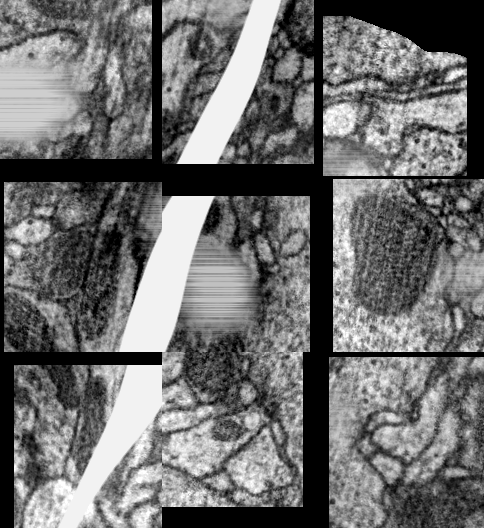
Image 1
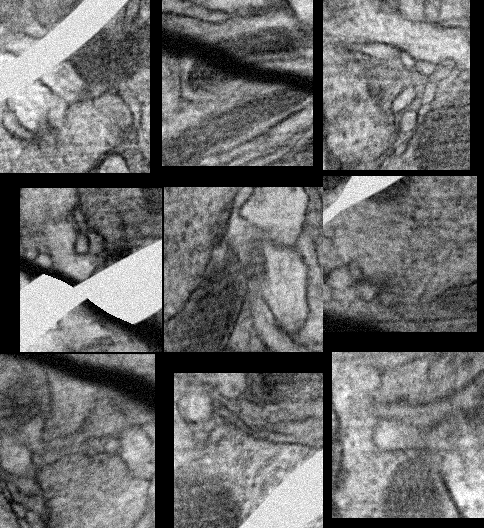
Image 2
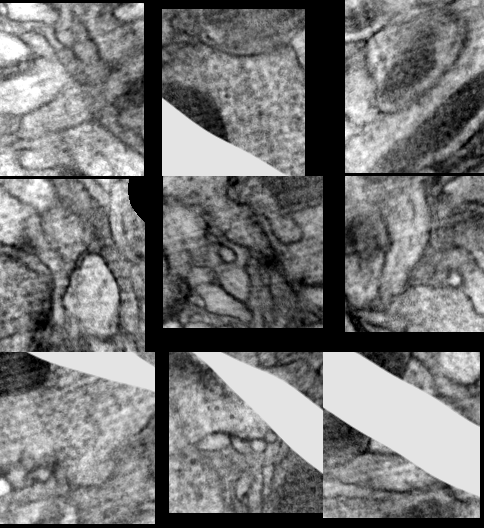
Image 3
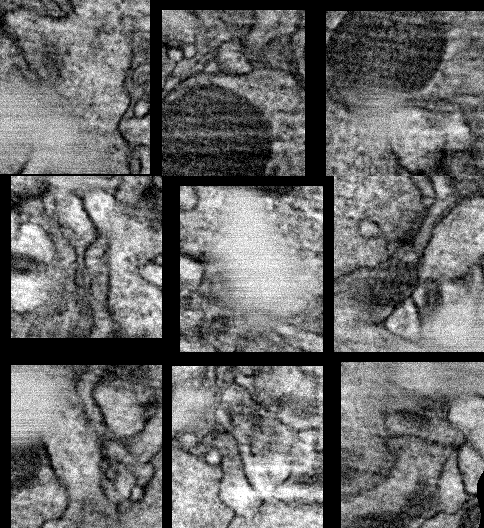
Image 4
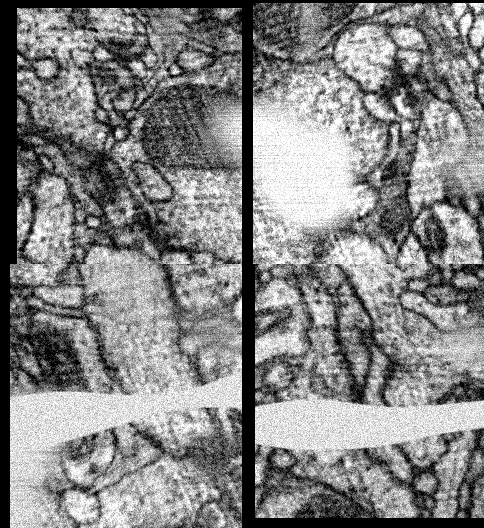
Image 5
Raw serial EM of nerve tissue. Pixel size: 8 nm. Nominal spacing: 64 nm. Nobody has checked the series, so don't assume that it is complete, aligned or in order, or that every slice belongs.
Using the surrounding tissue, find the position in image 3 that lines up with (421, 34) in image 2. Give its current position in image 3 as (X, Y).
(244, 412)

